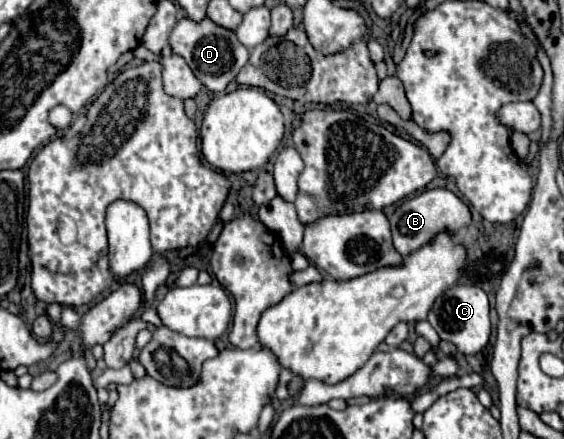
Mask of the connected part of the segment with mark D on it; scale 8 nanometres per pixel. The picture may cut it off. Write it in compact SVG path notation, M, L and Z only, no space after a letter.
M187 17L177 21L173 33L169 35L169 45L173 53L181 55L187 61L195 77L215 93L225 91L225 87L235 79L239 69L249 59L249 51L237 41L235 33L229 29L221 29L219 25L213 25L213 21L209 21L207 17L205 21L201 21L201 25L197 25L195 21L189 21Z

